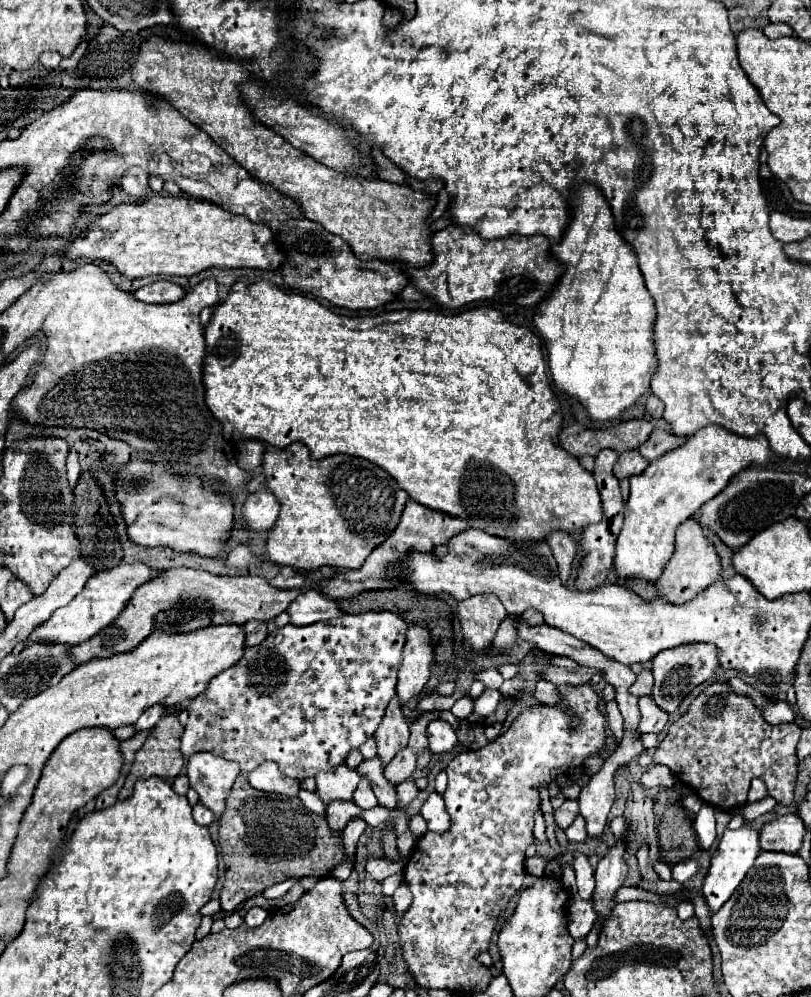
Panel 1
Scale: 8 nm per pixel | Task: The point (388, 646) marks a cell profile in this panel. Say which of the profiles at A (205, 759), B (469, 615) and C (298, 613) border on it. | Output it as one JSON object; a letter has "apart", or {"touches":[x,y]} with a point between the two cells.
{"A":{"touches":[218,755]},"B":"apart","C":{"touches":[316,621]}}

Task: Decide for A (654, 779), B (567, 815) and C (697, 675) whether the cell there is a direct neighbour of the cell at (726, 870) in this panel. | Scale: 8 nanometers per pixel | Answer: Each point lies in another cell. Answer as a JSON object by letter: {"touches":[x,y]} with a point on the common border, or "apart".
{"A":"apart","B":"apart","C":"apart"}

